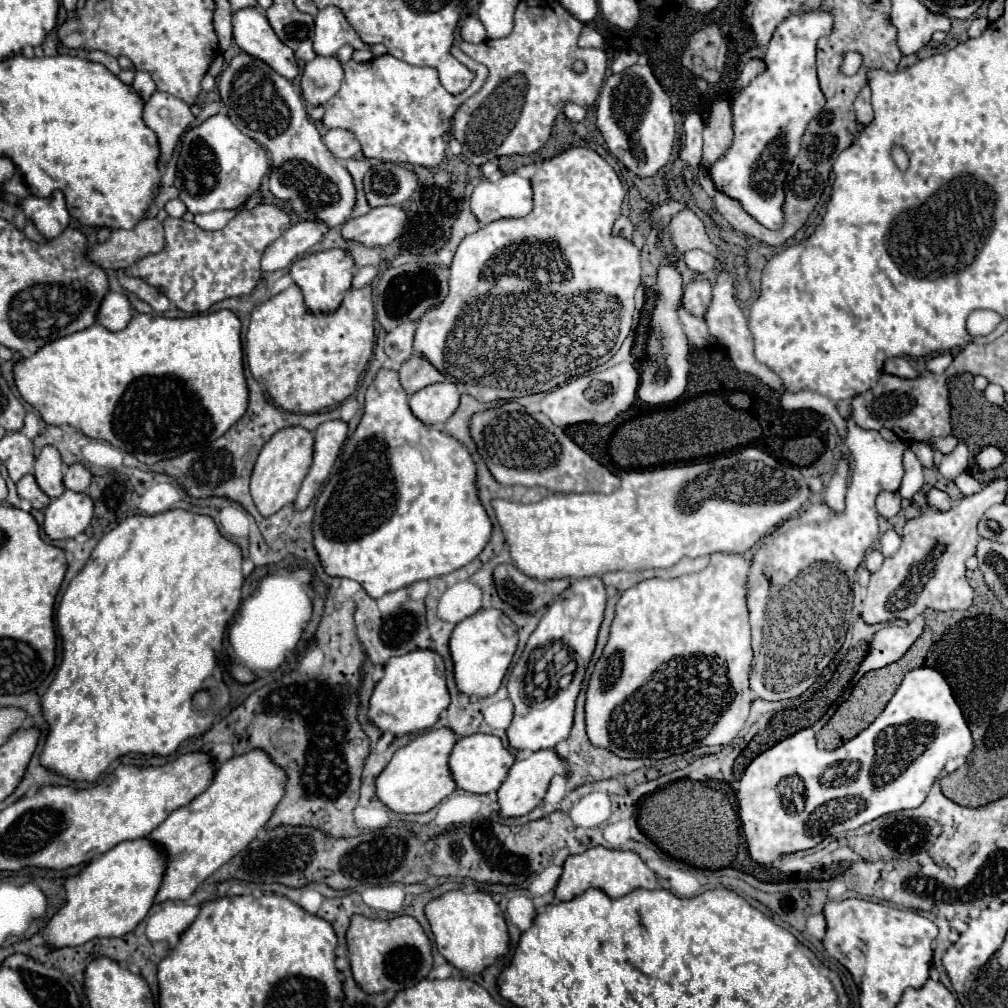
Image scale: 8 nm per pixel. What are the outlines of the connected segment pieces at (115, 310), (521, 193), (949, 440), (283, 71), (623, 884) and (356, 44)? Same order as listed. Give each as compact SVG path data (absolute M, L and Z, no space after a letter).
M110 292L106 300L102 302L102 308L98 312L98 322L106 326L108 330L124 330L134 316L134 308L126 294L122 292Z
M512 172L498 182L482 182L472 194L472 212L482 224L502 218L524 218L532 212L532 184Z
M944 436L944 438L930 438L926 444L928 444L932 450L940 450L942 454L946 454L946 452L954 450L954 446L958 444L958 440L956 440L954 436Z
M260 8L238 10L232 16L232 28L234 28L234 40L244 52L264 60L270 68L274 68L280 76L288 80L294 80L298 76L300 68L294 50L288 48L274 34L270 22L266 20Z
M594 846L582 854L566 858L564 872L562 872L558 886L556 886L556 898L558 900L572 900L574 896L584 894L588 888L600 888L610 898L620 898L634 888L646 888L646 890L658 888L658 878L636 852Z
M326 6L316 14L316 36L314 36L314 50L320 56L334 56L342 44L350 44L352 48L360 50L362 40L350 28L344 12L338 6Z

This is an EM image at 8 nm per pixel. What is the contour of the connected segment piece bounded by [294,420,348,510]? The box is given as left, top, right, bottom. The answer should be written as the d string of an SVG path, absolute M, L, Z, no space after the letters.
M330 420L314 430L314 460L294 502L298 510L306 510L310 506L322 482L328 478L340 454L340 448L346 440L346 434L348 434L348 424L344 420Z

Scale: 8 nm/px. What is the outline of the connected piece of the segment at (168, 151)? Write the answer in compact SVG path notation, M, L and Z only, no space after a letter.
M154 92L154 96L144 104L144 122L158 136L162 162L168 162L178 138L192 120L194 114L190 112L190 106L168 92Z

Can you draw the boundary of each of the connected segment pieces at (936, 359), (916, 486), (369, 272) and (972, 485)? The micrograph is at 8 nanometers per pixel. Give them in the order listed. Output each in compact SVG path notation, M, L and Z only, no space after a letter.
M942 352L942 354L932 356L932 358L926 362L926 368L928 368L930 372L942 374L942 372L948 368L950 362L952 362L952 354L950 354L950 352Z
M910 448L904 452L902 462L904 462L906 472L904 472L904 478L902 478L902 484L900 484L900 496L910 500L924 484L922 464L920 464L920 460L916 458L916 454Z
M362 266L362 268L358 268L358 272L352 280L352 286L362 288L362 286L370 284L376 278L376 274L378 274L378 266Z
M968 472L956 476L956 478L954 478L954 484L958 486L960 492L966 492L966 494L968 494L968 492L974 494L974 492L980 492L980 490L982 490L982 484L980 484L976 478L972 478Z

